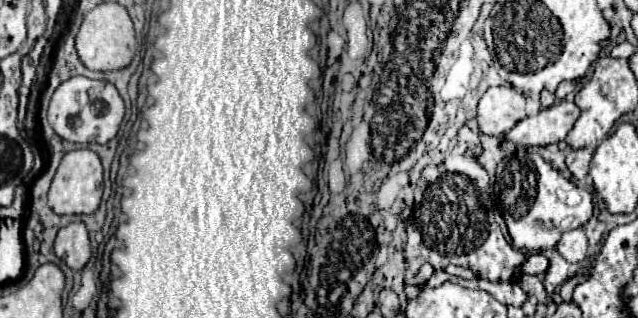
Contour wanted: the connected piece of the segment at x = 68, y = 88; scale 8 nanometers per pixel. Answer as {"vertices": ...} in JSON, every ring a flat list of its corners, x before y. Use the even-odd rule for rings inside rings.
{"vertices":[[74,76,62,82,52,100,48,110,48,122,52,130,68,142,74,144,108,144,116,134,124,118,124,102,118,96,118,90,110,82,90,80,84,76]]}

